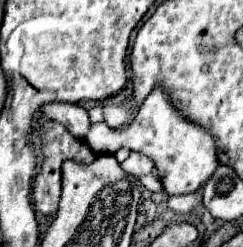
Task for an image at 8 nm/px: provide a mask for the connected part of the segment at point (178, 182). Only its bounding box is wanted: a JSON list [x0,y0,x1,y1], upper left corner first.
[86,88,218,194]

